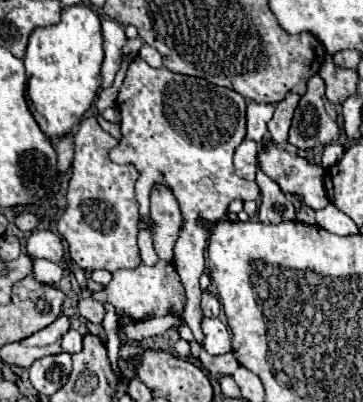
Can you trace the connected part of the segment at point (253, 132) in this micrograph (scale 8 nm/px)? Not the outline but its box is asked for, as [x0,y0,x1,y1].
[246,101,274,143]

